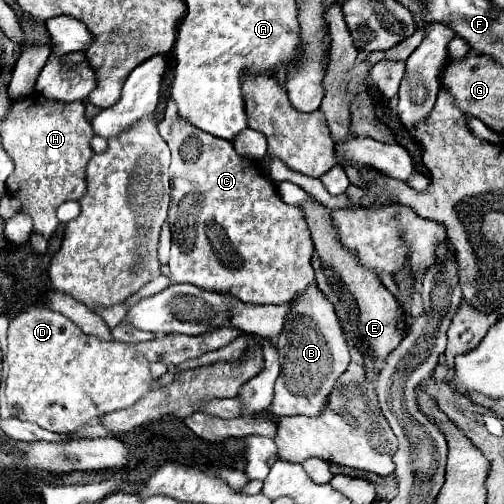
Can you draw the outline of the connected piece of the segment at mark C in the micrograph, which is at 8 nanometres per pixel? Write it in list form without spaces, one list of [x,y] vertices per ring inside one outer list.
[[[180,115],[172,123],[168,147],[172,151],[172,201],[168,209],[168,223],[172,229],[172,251],[168,265],[172,283],[192,283],[208,291],[228,291],[240,301],[256,305],[280,305],[292,301],[314,283],[314,269],[310,265],[314,243],[304,221],[304,213],[300,207],[286,205],[280,199],[274,181],[266,177],[260,163],[240,157],[232,143],[208,135]]]

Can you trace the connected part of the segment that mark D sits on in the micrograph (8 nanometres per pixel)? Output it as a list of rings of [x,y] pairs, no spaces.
[[[30,307],[10,321],[6,361],[8,377],[4,391],[10,413],[22,421],[38,423],[40,427],[62,435],[74,433],[78,427],[86,425],[94,417],[134,405],[154,385],[150,377],[150,363],[132,347],[122,341],[102,341],[86,335],[68,317],[48,307]]]

